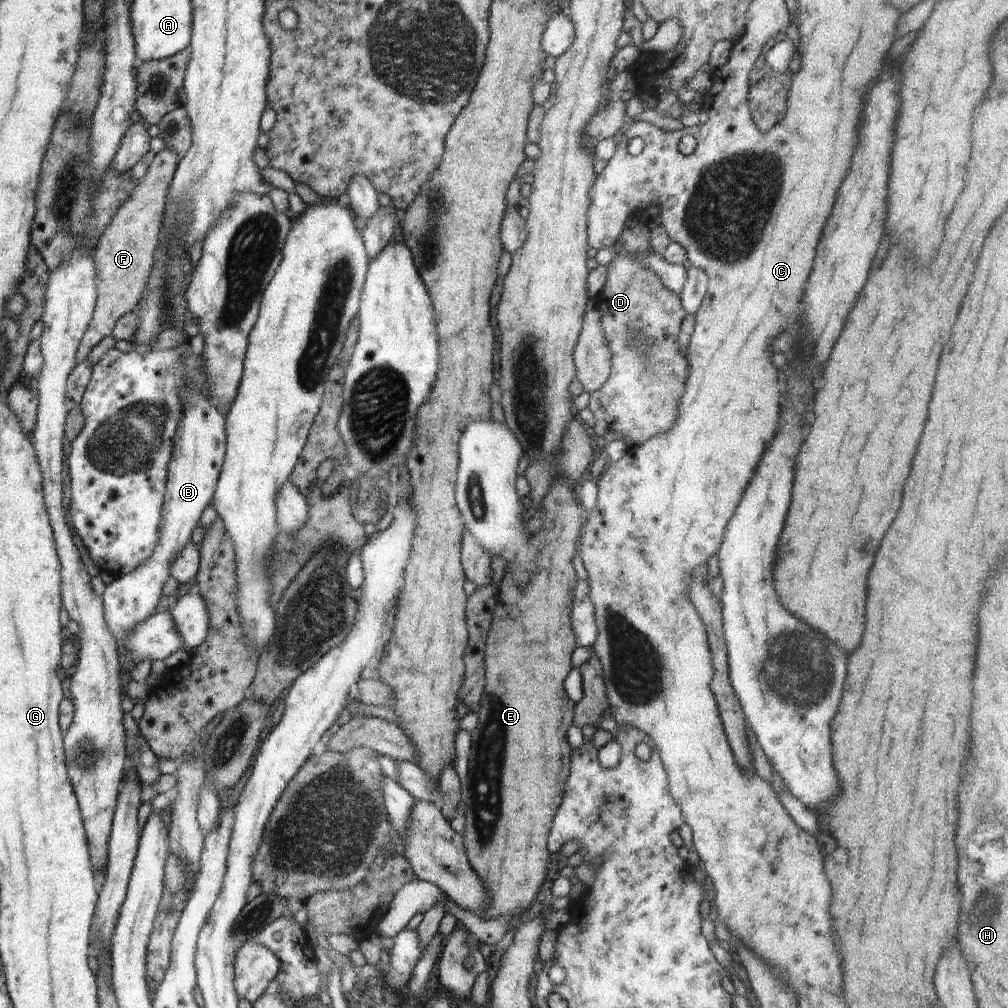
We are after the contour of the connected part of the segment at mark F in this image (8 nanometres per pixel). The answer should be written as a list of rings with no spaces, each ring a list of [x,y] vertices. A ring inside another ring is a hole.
[[[164,148],[154,155],[146,174],[139,180],[137,190],[120,206],[105,234],[95,244],[94,260],[97,263],[97,304],[92,322],[78,346],[76,362],[84,363],[94,346],[112,335],[116,321],[138,304],[148,286],[154,253],[161,237],[168,189],[172,182],[178,154]]]

